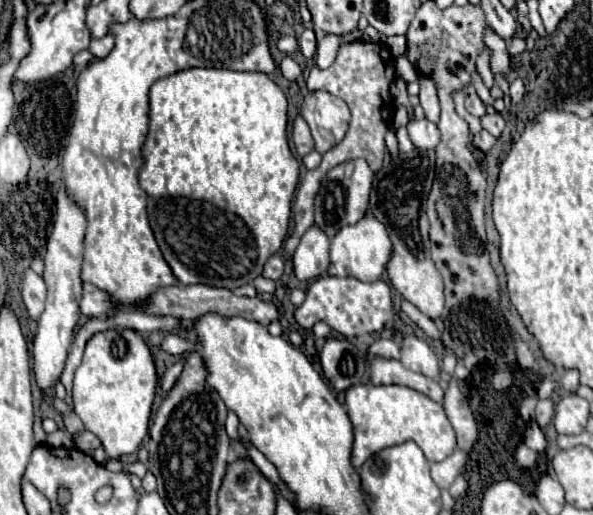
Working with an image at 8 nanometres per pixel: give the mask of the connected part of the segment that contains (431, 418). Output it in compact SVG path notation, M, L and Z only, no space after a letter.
M355 385L351 389L347 389L347 397L345 397L345 405L347 405L347 413L349 419L353 423L353 449L351 449L351 465L357 471L373 453L385 449L385 447L393 447L405 441L415 441L425 457L429 461L443 461L445 457L449 457L455 451L455 431L443 411L443 405L431 401L427 395L413 391L409 387L401 387L401 385Z

